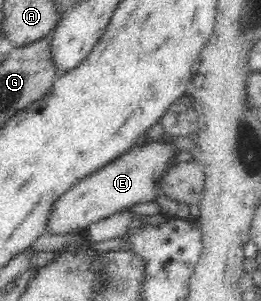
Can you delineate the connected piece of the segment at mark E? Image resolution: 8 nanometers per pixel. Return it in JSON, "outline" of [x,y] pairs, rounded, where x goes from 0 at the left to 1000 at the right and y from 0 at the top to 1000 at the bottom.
{"outline":[[[617,465],[559,475],[544,488],[506,488],[490,495],[479,508],[467,508],[452,525],[441,525],[429,538],[418,538],[414,545],[402,545],[387,561],[364,565],[356,575],[345,575],[337,585],[326,585],[314,591],[314,598],[303,598],[284,618],[272,618],[268,631],[253,631],[245,645],[230,658],[215,658],[215,668],[207,668],[195,678],[195,694],[176,734],[172,764],[188,777],[238,777],[238,771],[287,771],[307,764],[322,764],[326,754],[333,754],[341,744],[352,744],[352,738],[383,731],[387,724],[398,724],[402,718],[475,701],[479,691],[490,691],[494,684],[506,684],[510,678],[529,678],[536,671],[590,671],[594,654],[613,651],[605,648],[605,615],[598,615],[598,601],[609,595],[609,585],[644,558],[651,555],[651,525],[659,518],[663,505],[682,502],[682,495],[663,498],[651,482],[625,482],[617,475]]]}

